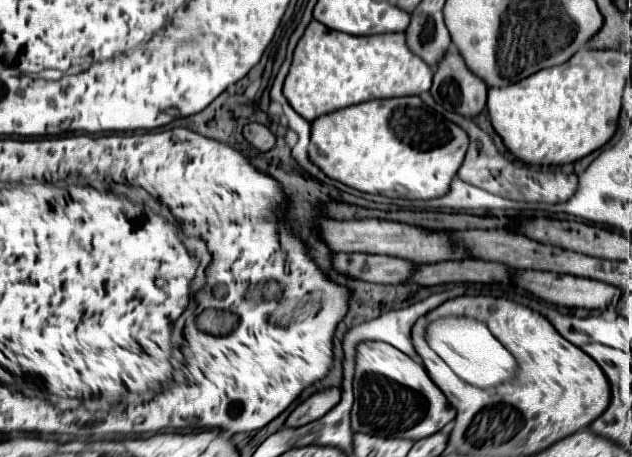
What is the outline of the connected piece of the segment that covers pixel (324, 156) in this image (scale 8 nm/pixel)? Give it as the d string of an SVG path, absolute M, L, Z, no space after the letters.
M397 97L397 99L379 99L379 101L365 101L361 105L351 105L347 109L339 109L339 111L333 111L329 115L321 115L319 119L315 119L311 123L313 127L313 135L311 135L311 143L309 143L309 157L311 161L331 179L335 181L341 181L345 183L347 187L353 187L357 191L363 191L363 193L377 193L377 195L385 195L385 197L393 197L393 199L437 199L437 197L443 197L449 193L449 187L451 187L451 181L453 177L457 177L457 171L465 159L465 151L469 149L469 135L457 127L453 121L445 119L443 115L439 115L437 111L433 111L431 107L427 107L421 97Z

